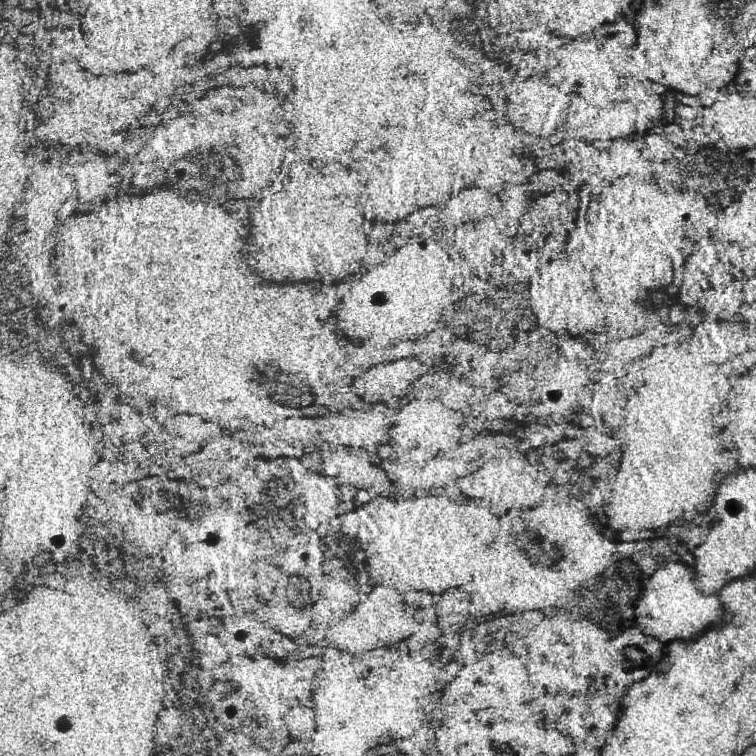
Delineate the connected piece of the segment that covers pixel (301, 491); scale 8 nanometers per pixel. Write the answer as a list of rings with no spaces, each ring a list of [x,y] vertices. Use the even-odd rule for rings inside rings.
[[[334,449],[304,457],[260,457],[240,471],[236,483],[246,493],[246,505],[254,511],[254,521],[278,547],[296,549],[306,541],[320,541],[330,529],[340,503],[338,487],[342,481],[320,473],[320,465],[332,453]]]

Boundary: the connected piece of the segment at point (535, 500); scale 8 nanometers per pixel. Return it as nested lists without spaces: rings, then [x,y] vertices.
[[[508,459],[508,461],[490,461],[478,471],[458,477],[456,485],[462,493],[474,497],[480,505],[488,507],[496,517],[508,513],[508,509],[536,507],[544,501],[546,483],[540,479],[538,467],[526,459]]]

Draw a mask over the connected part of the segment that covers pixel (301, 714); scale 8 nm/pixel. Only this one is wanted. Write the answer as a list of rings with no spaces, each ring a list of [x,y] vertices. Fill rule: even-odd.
[[[304,705],[292,707],[284,717],[284,725],[286,725],[292,741],[306,741],[306,739],[310,739],[310,735],[316,729],[314,711]]]

